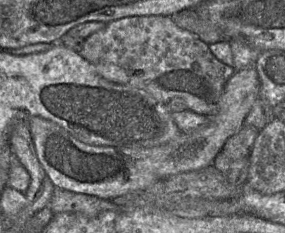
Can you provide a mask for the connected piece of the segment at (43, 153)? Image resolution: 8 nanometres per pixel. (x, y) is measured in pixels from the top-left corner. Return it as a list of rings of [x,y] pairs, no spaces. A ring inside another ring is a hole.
[[[254,66],[236,70],[227,81],[219,100],[218,111],[209,117],[209,121],[203,128],[191,133],[182,133],[176,139],[155,147],[112,147],[96,146],[81,142],[72,136],[66,129],[57,123],[39,116],[27,118],[31,136],[35,146],[37,158],[43,170],[52,181],[56,190],[65,190],[75,193],[97,196],[103,199],[127,198],[138,195],[156,182],[179,174],[194,170],[200,170],[208,166],[214,166],[216,156],[221,152],[225,142],[245,125],[245,119],[260,97],[261,83],[258,72]]]

